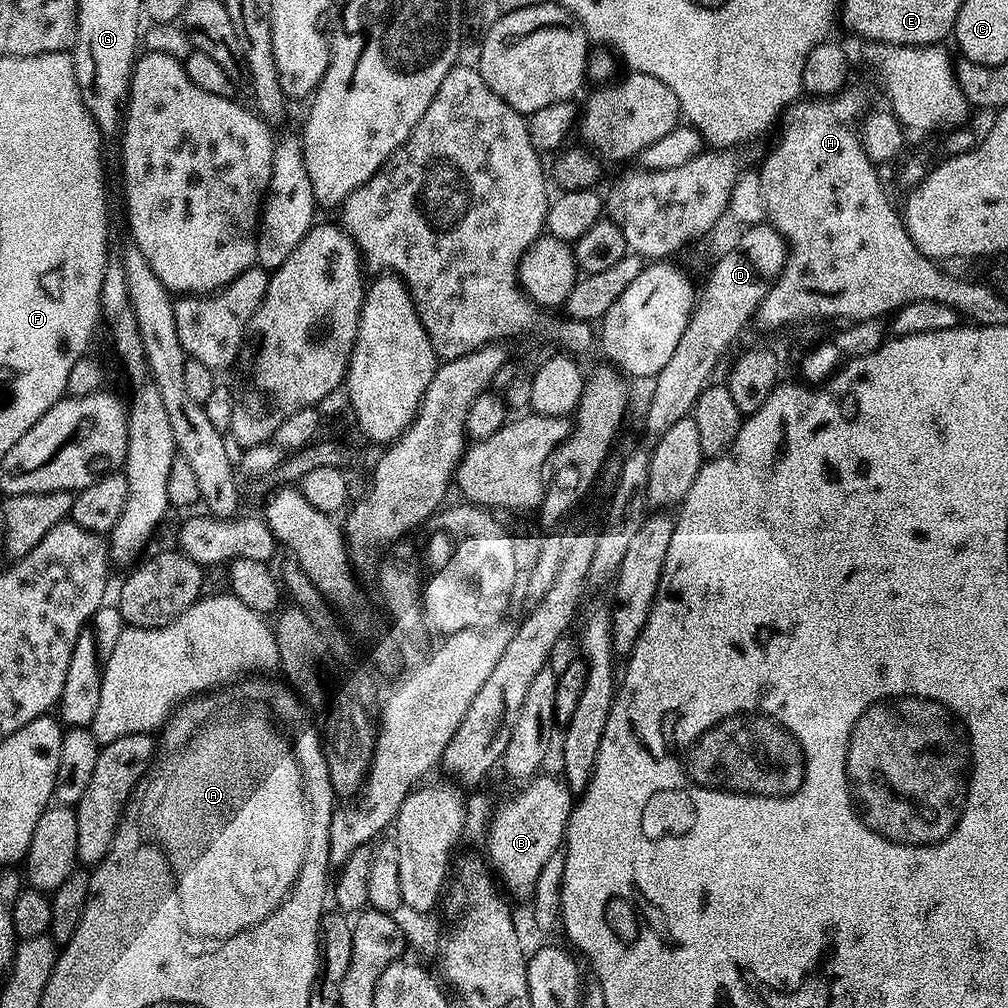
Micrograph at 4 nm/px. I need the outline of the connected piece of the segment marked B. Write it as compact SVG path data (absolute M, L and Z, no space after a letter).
M535 775L528 780L520 792L495 805L486 828L486 850L504 884L508 887L507 895L513 901L520 900L529 905L534 899L535 886L543 868L555 859L567 839L569 816L574 807L574 794L561 777Z

